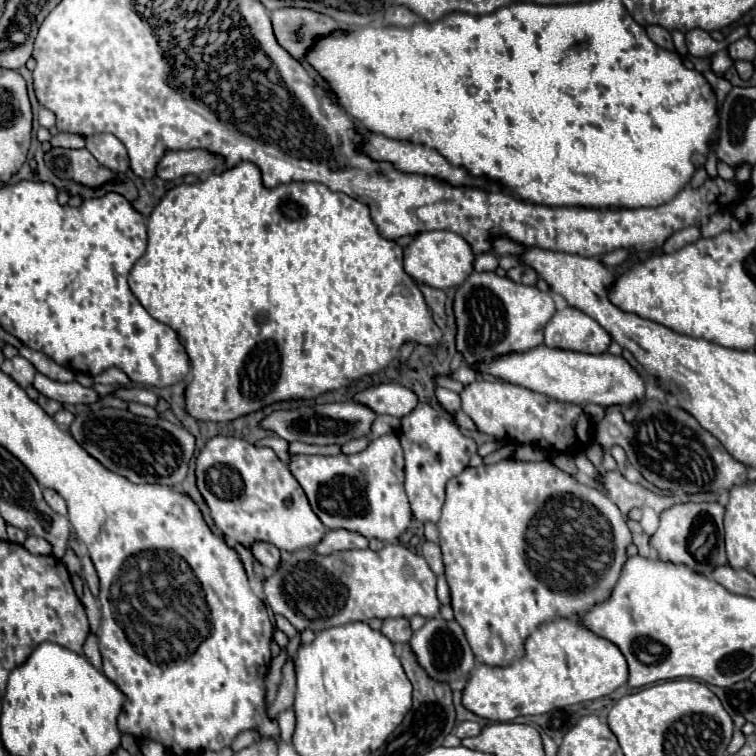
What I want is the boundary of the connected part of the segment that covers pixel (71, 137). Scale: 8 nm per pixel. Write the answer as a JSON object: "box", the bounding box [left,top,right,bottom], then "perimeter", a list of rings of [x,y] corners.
{"box":[51,134,85,148],"perimeter":[[[59,134],[51,142],[53,146],[63,146],[63,148],[83,148],[85,146],[85,138],[75,136],[75,134]]]}

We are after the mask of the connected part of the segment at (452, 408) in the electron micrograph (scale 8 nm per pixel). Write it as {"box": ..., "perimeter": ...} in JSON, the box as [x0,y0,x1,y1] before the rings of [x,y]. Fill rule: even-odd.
{"box":[435,386,461,414],"perimeter":[[[437,386],[437,388],[435,388],[435,396],[437,396],[439,404],[441,404],[447,412],[453,414],[461,409],[461,398],[459,398],[457,392]]]}

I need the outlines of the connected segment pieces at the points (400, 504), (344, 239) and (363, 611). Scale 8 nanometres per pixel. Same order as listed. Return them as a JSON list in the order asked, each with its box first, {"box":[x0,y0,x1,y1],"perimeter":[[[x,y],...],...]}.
[{"box":[289,433,413,544],"perimeter":[[[396,433],[371,440],[363,452],[351,456],[291,454],[289,470],[305,490],[313,512],[329,530],[347,528],[387,544],[409,528],[413,514],[403,492],[403,450]]]},{"box":[128,162,441,422],"perimeter":[[[241,162],[229,170],[213,172],[207,180],[197,184],[179,184],[171,188],[147,218],[149,244],[147,252],[139,258],[129,273],[128,284],[139,298],[143,308],[159,322],[177,330],[189,358],[191,358],[191,384],[187,386],[187,412],[197,420],[227,422],[249,412],[255,412],[267,404],[289,398],[315,398],[329,390],[347,386],[349,382],[383,370],[395,356],[403,342],[415,340],[421,344],[437,344],[441,330],[429,314],[429,306],[417,286],[417,282],[403,270],[403,246],[393,240],[385,240],[371,220],[369,206],[343,194],[333,192],[325,184],[317,182],[291,182],[275,188],[265,188],[261,170],[253,162]]]},{"box":[265,544,439,634],"perimeter":[[[387,544],[383,550],[349,550],[349,552],[333,552],[321,556],[315,548],[301,548],[291,552],[287,558],[281,560],[277,570],[265,580],[265,600],[275,614],[285,616],[299,632],[313,630],[315,634],[331,628],[349,624],[355,620],[369,622],[371,618],[411,618],[415,614],[433,618],[439,612],[439,600],[435,594],[435,574],[431,572],[429,564],[423,556],[413,554],[409,548],[401,544]]]}]

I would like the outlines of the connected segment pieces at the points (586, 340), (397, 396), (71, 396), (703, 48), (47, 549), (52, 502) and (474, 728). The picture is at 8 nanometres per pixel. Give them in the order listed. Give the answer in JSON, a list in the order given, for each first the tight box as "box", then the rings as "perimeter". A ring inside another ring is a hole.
[{"box":[545,308,611,354],"perimeter":[[[563,308],[545,326],[545,344],[555,348],[569,348],[587,354],[607,352],[611,336],[597,320],[577,308]]]},{"box":[355,382,419,418],"perimeter":[[[393,382],[371,386],[355,394],[355,400],[371,408],[375,414],[389,414],[397,418],[411,412],[411,408],[415,408],[415,404],[419,402],[417,396],[409,388],[401,384],[393,384]]]},{"box":[33,372,99,404],"perimeter":[[[37,372],[33,386],[47,398],[53,398],[61,404],[93,404],[99,402],[99,394],[93,388],[85,388],[79,382],[55,382]]]},{"box":[687,30,721,58],"perimeter":[[[689,30],[687,34],[687,50],[691,56],[697,56],[697,58],[707,58],[707,56],[713,56],[715,52],[721,50],[721,44],[715,42],[705,30]]]},{"box":[23,536,53,556],"perimeter":[[[29,536],[23,544],[31,554],[43,554],[43,556],[51,556],[53,548],[45,538],[37,538],[37,536]]]},{"box":[43,488,67,516],"perimeter":[[[45,488],[43,490],[43,496],[45,496],[45,500],[47,500],[47,504],[57,512],[57,514],[61,514],[61,516],[67,516],[67,504],[65,504],[65,500],[55,492],[55,490],[51,490],[51,488]]]},{"box":[455,722,481,738],"perimeter":[[[461,722],[457,728],[455,728],[455,736],[457,738],[467,738],[467,736],[477,736],[481,732],[481,726],[477,722]]]}]

